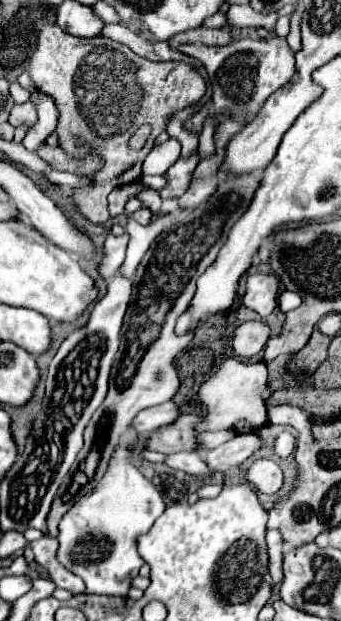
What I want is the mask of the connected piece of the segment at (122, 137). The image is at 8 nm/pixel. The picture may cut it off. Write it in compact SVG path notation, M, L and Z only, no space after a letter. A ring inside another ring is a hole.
M56 24L40 28L28 74L36 88L52 96L60 108L56 132L66 154L72 158L98 154L106 160L106 166L92 180L94 186L90 190L76 190L74 194L78 210L94 224L110 220L108 194L116 186L122 186L124 172L132 170L132 182L142 178L142 162L152 150L150 146L154 146L156 136L166 130L172 114L196 104L206 92L204 78L184 62L150 62L124 44L104 36L68 36L62 28L56 28ZM142 124L152 126L152 136L144 150L134 152L128 148L128 138Z

